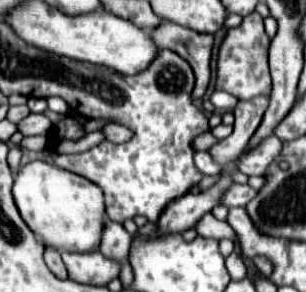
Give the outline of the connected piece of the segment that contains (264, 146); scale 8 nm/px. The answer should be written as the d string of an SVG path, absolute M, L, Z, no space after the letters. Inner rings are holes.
M269 136L269 140L261 140L257 148L245 150L245 154L241 156L239 172L243 172L245 176L263 176L267 166L277 158L279 150L281 150L281 140L277 136Z

